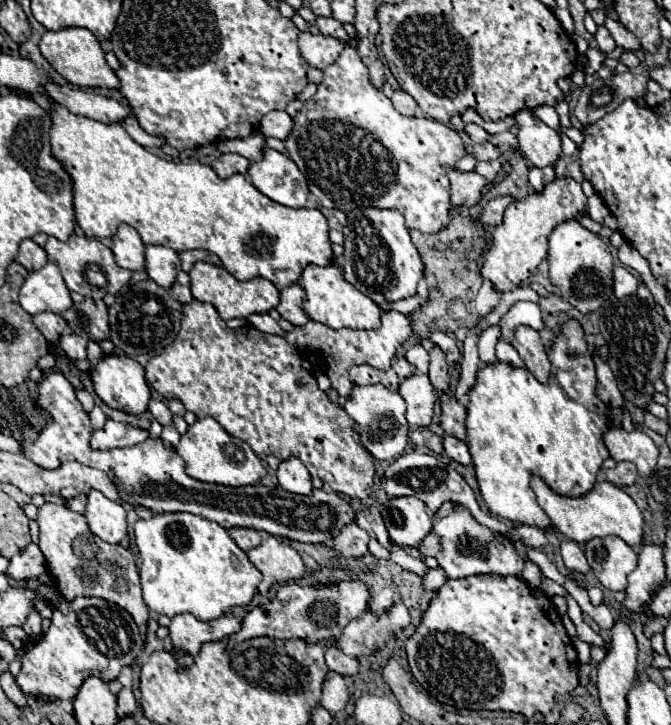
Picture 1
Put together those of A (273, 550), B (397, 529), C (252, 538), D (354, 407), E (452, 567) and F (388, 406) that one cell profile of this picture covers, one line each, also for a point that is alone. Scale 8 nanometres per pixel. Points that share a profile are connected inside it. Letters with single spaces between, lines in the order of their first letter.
A
B
C
D F
E

